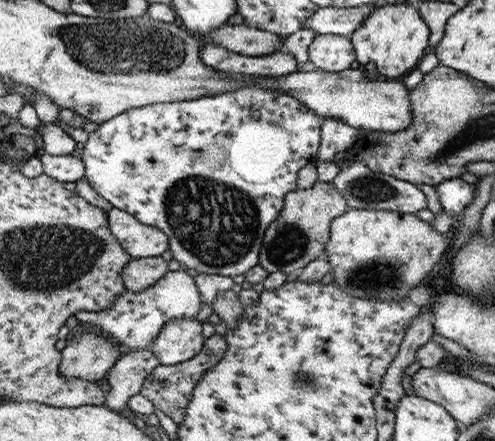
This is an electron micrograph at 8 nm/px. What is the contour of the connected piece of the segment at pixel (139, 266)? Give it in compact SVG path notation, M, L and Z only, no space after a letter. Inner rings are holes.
M161 256L137 258L124 268L124 284L129 291L141 292L153 286L168 271L168 262Z

